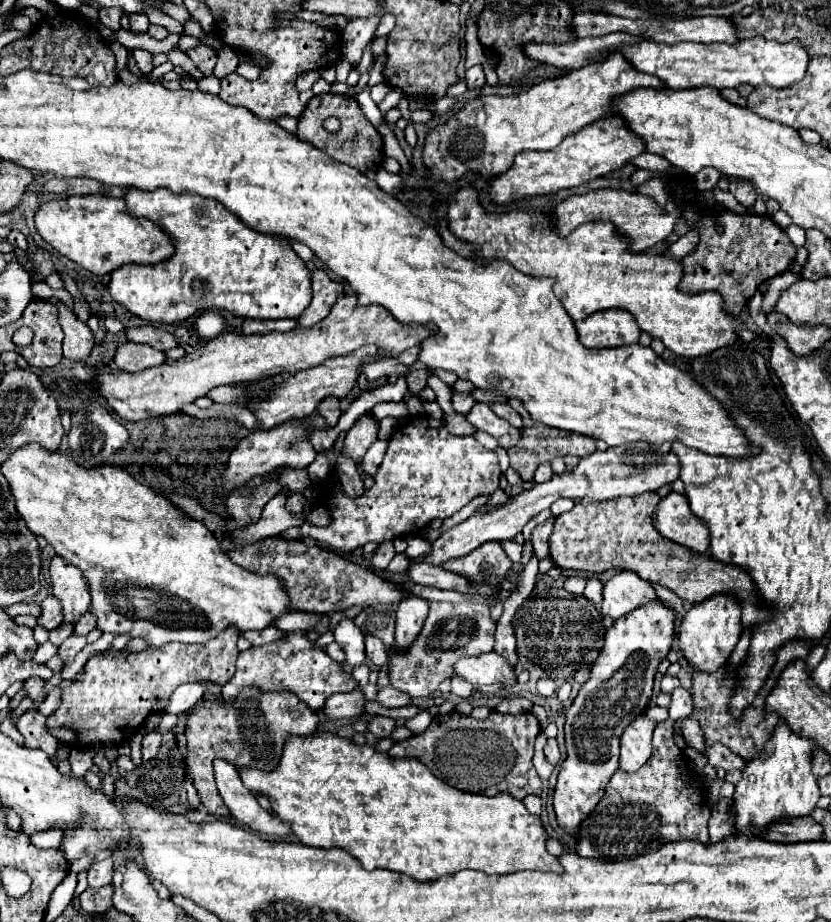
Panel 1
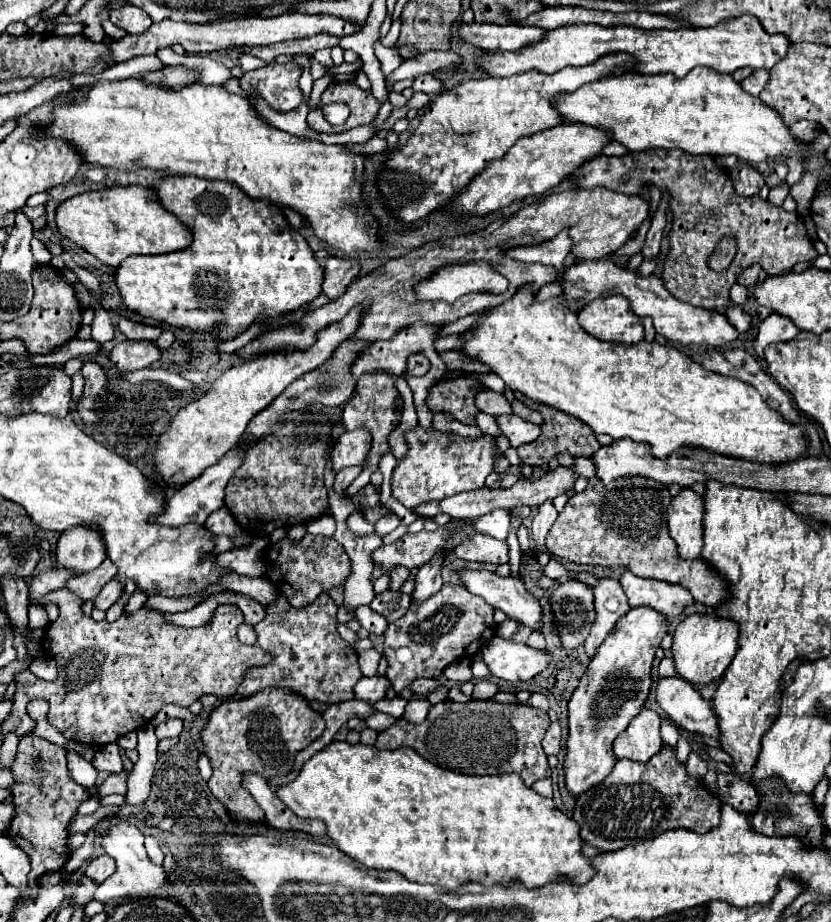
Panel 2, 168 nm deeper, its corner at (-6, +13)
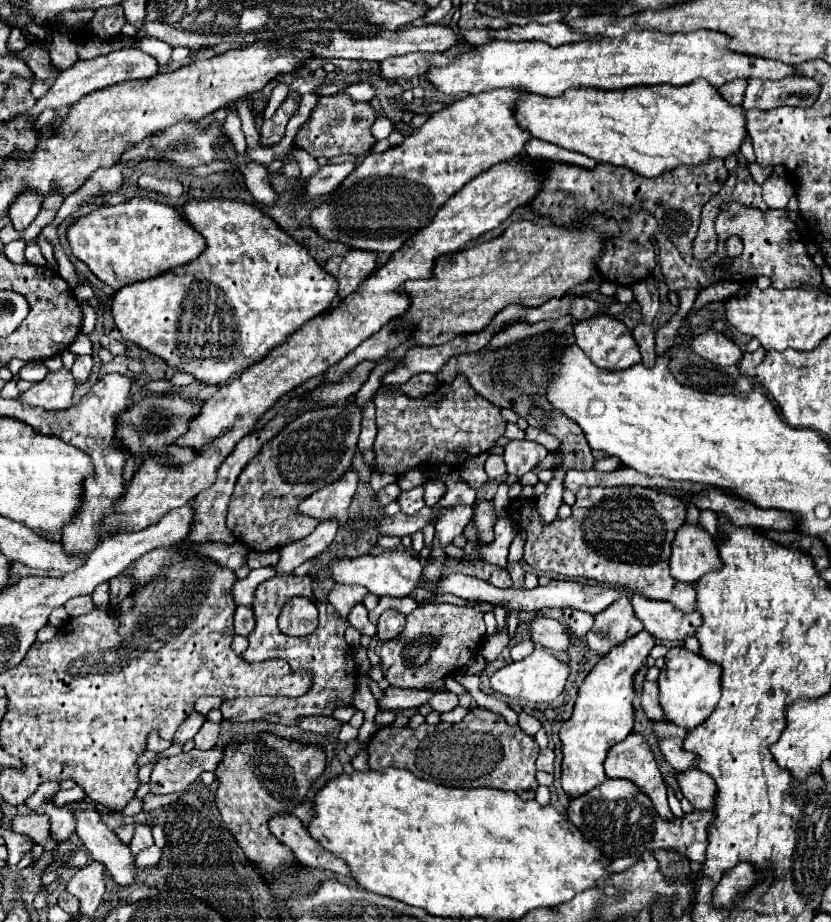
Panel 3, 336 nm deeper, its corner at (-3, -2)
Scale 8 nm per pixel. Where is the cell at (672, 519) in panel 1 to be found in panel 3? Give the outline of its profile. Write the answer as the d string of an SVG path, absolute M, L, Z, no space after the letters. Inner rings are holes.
M684 522L674 536L670 570L680 582L698 582L710 570L720 568L716 542L700 524Z

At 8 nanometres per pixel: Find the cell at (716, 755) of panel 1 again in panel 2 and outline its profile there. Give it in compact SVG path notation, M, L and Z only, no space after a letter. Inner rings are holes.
M661 677L657 687L659 707L677 725L691 733L703 733L709 737L719 737L719 727L711 705L697 693L697 689L683 681L681 677Z

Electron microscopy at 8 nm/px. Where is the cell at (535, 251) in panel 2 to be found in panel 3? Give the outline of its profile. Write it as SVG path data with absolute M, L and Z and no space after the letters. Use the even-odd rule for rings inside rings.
M716 330L696 336L692 340L692 350L698 356L702 356L714 364L720 364L720 366L736 364L742 358L742 350L732 340L728 340L724 334L716 332Z

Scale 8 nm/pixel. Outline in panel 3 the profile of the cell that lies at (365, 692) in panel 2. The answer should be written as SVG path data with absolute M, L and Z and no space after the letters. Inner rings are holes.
M388 688L384 690L382 698L378 698L378 708L382 710L406 710L406 708L418 708L428 702L428 696L432 696L432 690L416 692L416 690L402 690L402 688Z

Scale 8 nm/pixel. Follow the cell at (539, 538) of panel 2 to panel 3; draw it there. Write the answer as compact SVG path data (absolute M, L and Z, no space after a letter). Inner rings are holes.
M553 470L553 472L554 476L547 484L546 494L542 494L542 496L536 498L536 510L538 510L540 520L544 524L550 524L556 518L556 512L558 512L560 504L563 503L562 496L565 472L562 470Z

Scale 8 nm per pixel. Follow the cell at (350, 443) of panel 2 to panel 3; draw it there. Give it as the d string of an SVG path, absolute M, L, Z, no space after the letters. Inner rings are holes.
M350 468L338 480L326 484L324 488L308 496L308 500L300 504L300 512L316 516L318 520L330 520L336 516L340 524L346 524L348 506L356 492L356 484L358 484L358 472Z

